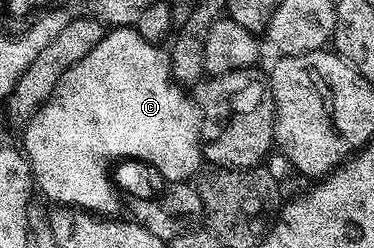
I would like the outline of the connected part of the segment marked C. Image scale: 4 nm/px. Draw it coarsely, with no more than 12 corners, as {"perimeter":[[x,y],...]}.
{"perimeter":[[135,27],[23,125],[39,195],[108,214],[111,160],[201,171],[202,113]]}

